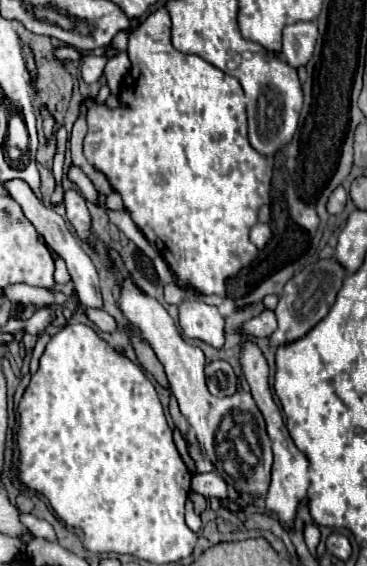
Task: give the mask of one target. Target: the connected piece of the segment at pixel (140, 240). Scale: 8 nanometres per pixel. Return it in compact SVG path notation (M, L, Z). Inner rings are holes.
M98 193L101 207L107 213L110 221L114 223L120 231L122 231L127 238L134 242L134 244L151 260L160 255L158 249L148 242L142 231L134 224L130 215L125 213L115 213L108 210L105 206L105 196Z

